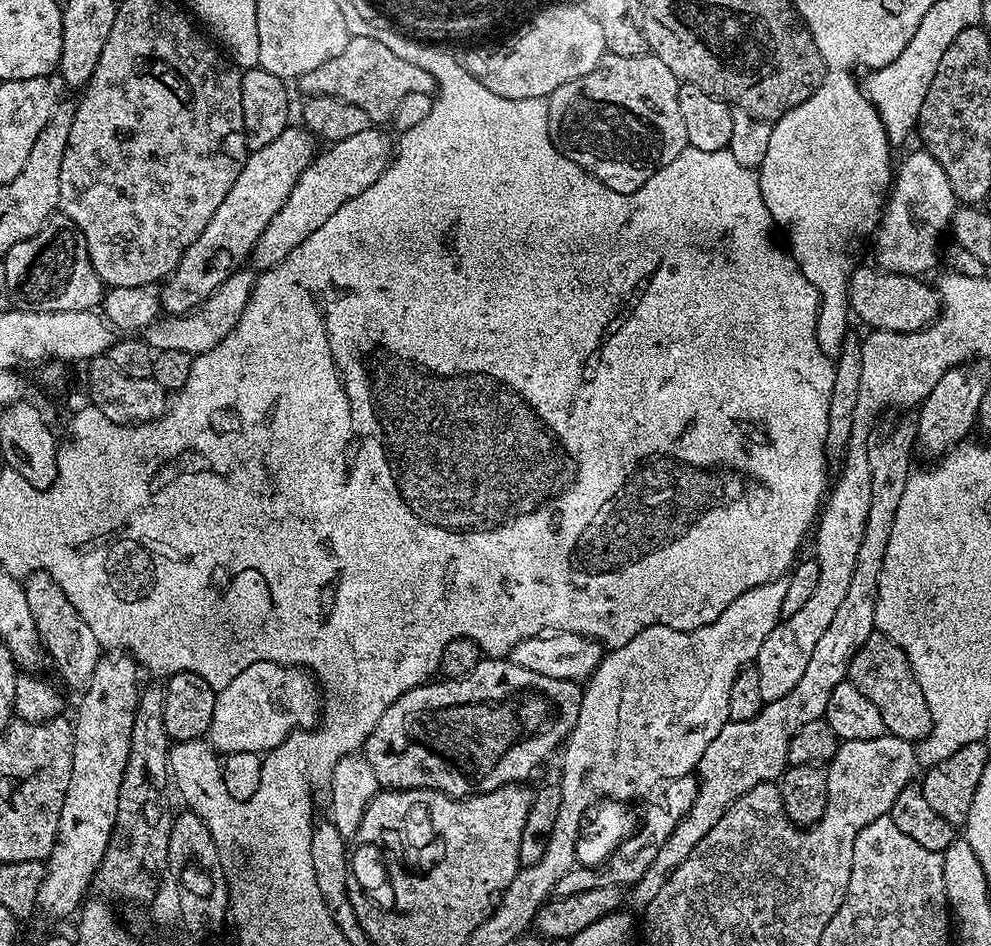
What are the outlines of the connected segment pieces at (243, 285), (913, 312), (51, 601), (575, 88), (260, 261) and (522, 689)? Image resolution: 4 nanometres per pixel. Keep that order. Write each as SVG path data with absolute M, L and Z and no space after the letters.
M248 268L232 272L230 278L210 295L203 303L181 314L170 314L155 320L145 327L144 339L155 351L166 349L182 350L192 355L200 355L213 349L234 328L245 310L246 302L255 284L255 273Z
M858 266L848 283L848 306L853 317L865 320L872 330L882 332L917 332L928 327L940 315L940 293L923 284L923 279L900 276L896 272Z
M34 572L23 581L26 602L30 602L30 614L36 619L36 629L47 659L52 660L56 672L72 688L83 690L92 681L94 670L98 666L102 649L98 638L90 631L90 626L82 622L78 610L62 594L62 588L45 572Z
M651 54L638 56L605 55L600 65L594 70L590 70L590 74L558 86L558 90L554 90L552 95L547 97L548 133L552 139L552 144L563 156L570 158L570 162L582 166L582 170L586 170L594 179L601 180L611 192L633 192L638 190L659 168L666 166L666 162L674 162L674 158L678 158L678 154L682 154L682 150L688 147L686 126L682 122L682 109L678 107L680 86L681 81L677 80L675 74L670 70L670 66L666 66L666 62L662 62L657 56Z
M370 126L362 130L362 134L342 138L342 142L337 144L328 144L325 152L321 156L319 153L308 168L302 170L294 190L290 190L286 202L282 202L278 214L270 218L270 226L262 230L252 250L250 264L253 269L263 270L281 264L290 250L310 238L310 234L314 234L314 230L318 230L318 226L322 226L322 222L326 222L338 206L362 194L366 186L373 184L384 173L394 155L394 140L376 128L379 127Z
M482 658L466 678L457 680L437 679L435 682L425 682L419 688L411 688L406 694L402 694L394 701L378 718L378 726L370 730L362 747L362 755L366 762L370 762L370 770L374 770L374 778L378 778L381 789L399 790L410 792L417 788L434 790L446 796L463 798L466 796L481 796L487 792L493 792L499 788L505 788L507 784L518 784L527 781L527 776L535 770L536 766L547 758L548 754L555 750L556 744L563 745L573 726L578 722L578 710L582 706L584 688L575 680L559 680L558 678L546 678L542 674L534 674L534 670L522 670L511 658Z

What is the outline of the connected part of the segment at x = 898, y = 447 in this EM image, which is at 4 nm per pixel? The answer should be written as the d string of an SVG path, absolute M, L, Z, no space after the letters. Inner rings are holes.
M900 420L892 428L892 433L881 444L873 443L868 449L868 473L872 475L870 486L870 506L866 514L866 526L862 534L862 546L858 546L858 558L854 562L854 574L850 578L850 590L842 606L838 606L838 614L834 614L830 626L826 626L826 634L818 638L818 646L814 646L814 654L810 654L810 663L802 673L802 678L794 685L794 690L786 694L786 698L778 698L765 703L759 714L749 720L734 720L722 726L722 730L706 746L698 765L699 788L697 798L688 815L678 822L677 828L665 840L665 844L657 850L657 857L650 863L649 869L641 875L639 881L631 885L632 900L640 906L646 906L666 886L668 877L674 869L714 830L714 822L718 822L721 812L735 802L739 796L754 790L754 786L779 781L785 768L789 767L788 751L790 742L806 722L814 722L823 717L826 706L830 702L830 694L834 694L834 686L838 686L847 677L848 667L854 654L874 634L876 628L876 591L880 581L880 573L884 570L886 558L886 542L890 542L890 530L894 526L894 518L898 514L898 502L902 502L902 490L906 490L906 482L910 475L912 464L912 444L917 443L916 420Z

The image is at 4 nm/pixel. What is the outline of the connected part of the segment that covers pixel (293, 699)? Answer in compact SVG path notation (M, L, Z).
M269 660L254 662L254 666L246 666L246 670L238 674L238 678L217 691L214 716L208 727L206 740L220 754L267 754L280 745L290 733L311 725L315 712L317 715L318 684L305 669L275 664Z

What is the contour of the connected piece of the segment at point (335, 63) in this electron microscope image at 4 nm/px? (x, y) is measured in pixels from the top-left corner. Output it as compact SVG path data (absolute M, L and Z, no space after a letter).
M353 35L348 41L346 50L330 62L322 62L318 70L310 70L310 74L298 77L298 85L305 97L333 96L335 100L344 100L348 104L358 106L358 110L366 110L369 121L391 121L398 104L411 92L431 93L436 87L436 79L426 70L398 58L390 46L382 46L382 42L374 42L370 36Z

